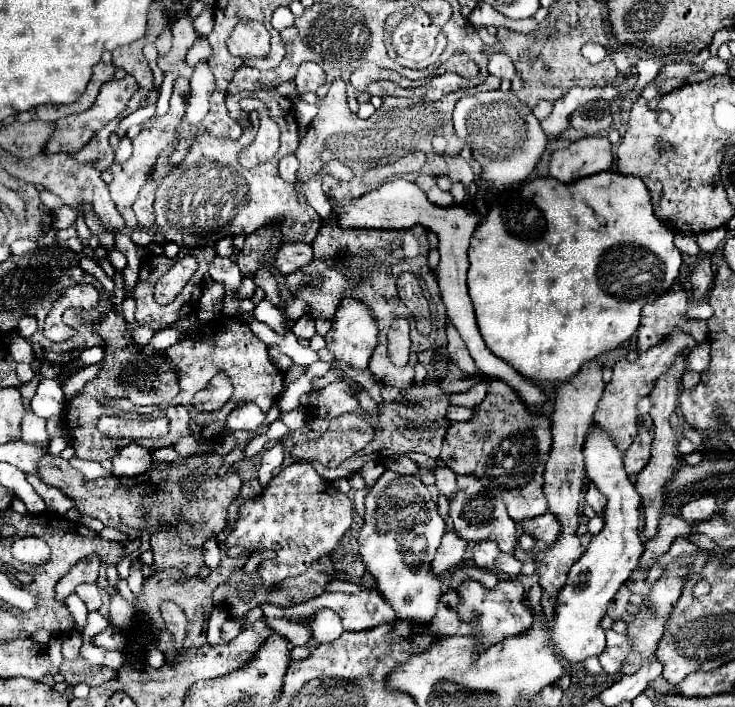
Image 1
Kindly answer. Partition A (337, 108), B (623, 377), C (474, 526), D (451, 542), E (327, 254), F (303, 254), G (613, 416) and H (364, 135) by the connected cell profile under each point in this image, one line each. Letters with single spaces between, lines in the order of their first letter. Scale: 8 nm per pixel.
A H
B G
C
D
E
F

